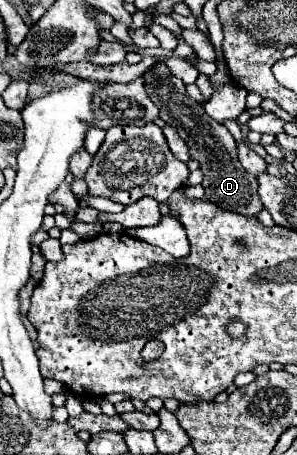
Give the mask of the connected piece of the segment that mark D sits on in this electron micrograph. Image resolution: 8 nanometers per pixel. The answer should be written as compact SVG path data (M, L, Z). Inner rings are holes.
M156 63L150 69L150 81L146 81L146 87L148 87L148 93L152 95L152 101L160 107L160 119L164 119L166 123L174 123L170 127L174 127L178 135L186 141L190 149L190 157L200 163L200 171L204 173L202 185L206 189L204 199L240 215L256 215L260 209L264 209L264 205L260 203L260 197L256 195L258 181L254 175L246 173L242 163L238 161L236 141L232 133L224 125L216 123L204 111L202 103L196 103L194 99L188 97L184 83L178 77L170 75L166 65Z

